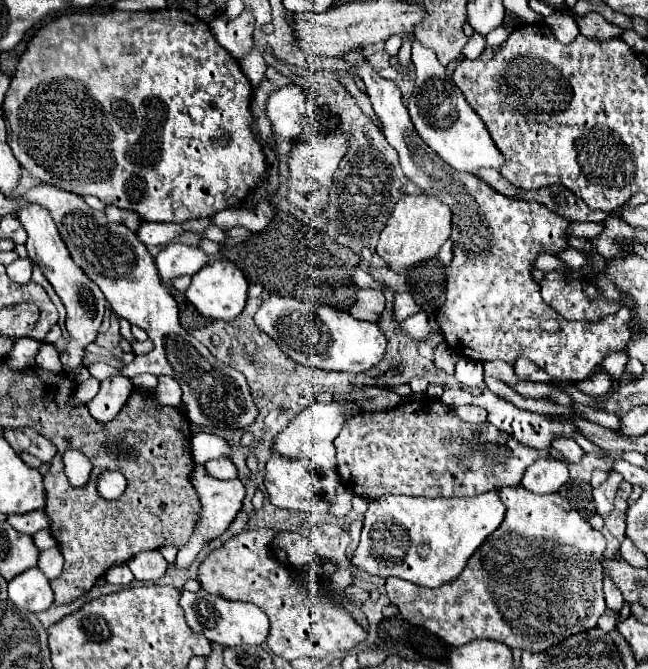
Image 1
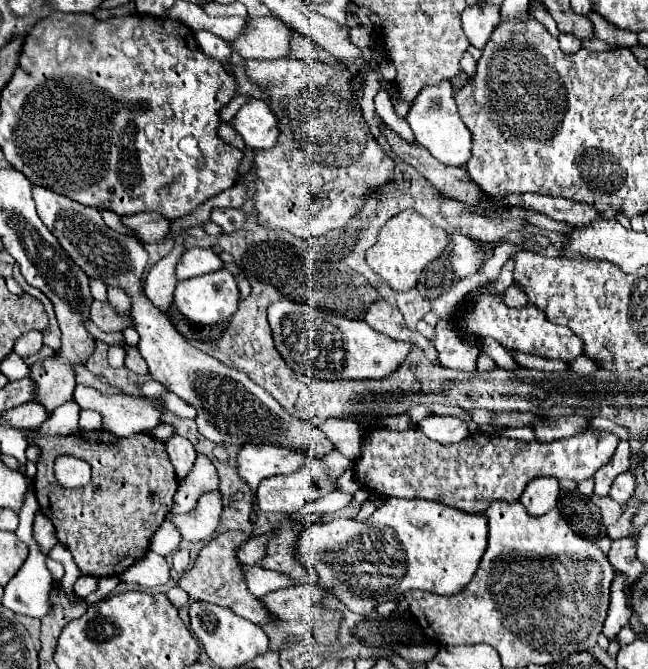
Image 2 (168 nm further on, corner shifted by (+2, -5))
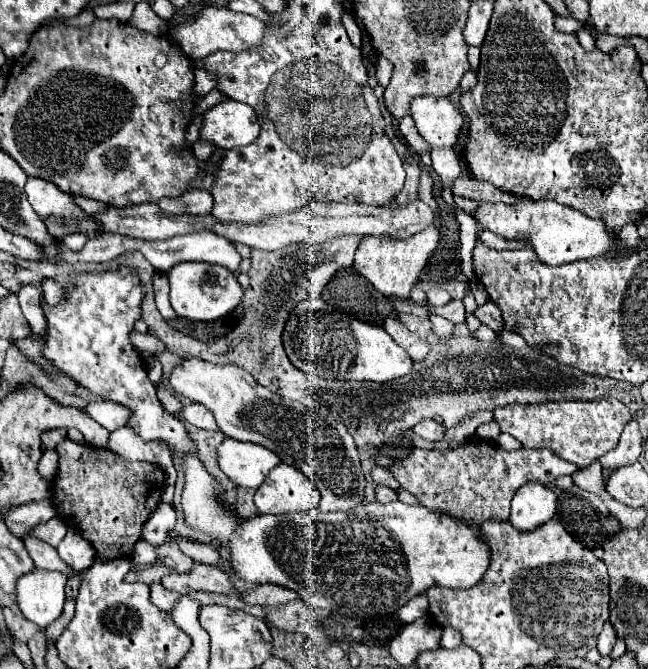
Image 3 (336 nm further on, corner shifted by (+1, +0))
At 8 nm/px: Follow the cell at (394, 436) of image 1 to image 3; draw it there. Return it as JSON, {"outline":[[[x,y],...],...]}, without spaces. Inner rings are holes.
{"outline":[[[471,437],[465,447],[449,449],[445,453],[413,447],[407,457],[395,459],[391,471],[401,487],[413,493],[421,505],[461,523],[481,527],[485,521],[505,521],[509,517],[509,503],[519,487],[527,483],[549,485],[557,477],[577,471],[577,465],[573,463],[555,461],[559,461],[559,457],[547,449],[505,451],[495,443]]]}

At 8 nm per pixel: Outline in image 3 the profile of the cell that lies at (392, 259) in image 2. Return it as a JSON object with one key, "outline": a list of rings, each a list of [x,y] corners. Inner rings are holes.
{"outline":[[[429,227],[409,239],[395,241],[395,239],[385,239],[385,237],[363,237],[355,257],[353,257],[353,267],[383,295],[387,297],[409,297],[411,287],[417,283],[421,269],[425,267],[429,255],[439,243],[439,229]]]}

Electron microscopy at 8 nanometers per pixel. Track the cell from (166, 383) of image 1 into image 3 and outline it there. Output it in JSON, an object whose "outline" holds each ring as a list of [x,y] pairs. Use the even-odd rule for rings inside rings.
{"outline":[[[113,401],[89,403],[85,407],[85,413],[89,413],[89,417],[93,417],[107,431],[115,431],[115,429],[127,425],[127,421],[131,417],[129,409],[125,409],[123,405],[113,405]]]}

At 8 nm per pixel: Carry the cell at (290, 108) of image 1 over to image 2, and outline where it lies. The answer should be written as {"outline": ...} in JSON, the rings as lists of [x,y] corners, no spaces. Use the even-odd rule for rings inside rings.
{"outline":[[[250,100],[232,120],[232,126],[242,134],[246,146],[254,150],[272,148],[280,138],[280,122],[266,100]]]}

